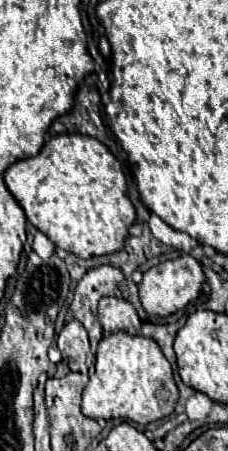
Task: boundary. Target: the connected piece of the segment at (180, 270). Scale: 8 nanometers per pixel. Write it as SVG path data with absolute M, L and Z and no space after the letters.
M181 255L177 259L169 259L169 261L163 261L163 263L151 267L143 275L143 281L139 285L139 297L141 297L141 303L147 313L165 317L165 315L175 313L177 309L183 309L191 301L195 301L201 295L205 285L207 285L207 279L205 279L205 273L203 273L199 261L193 259L191 255Z

